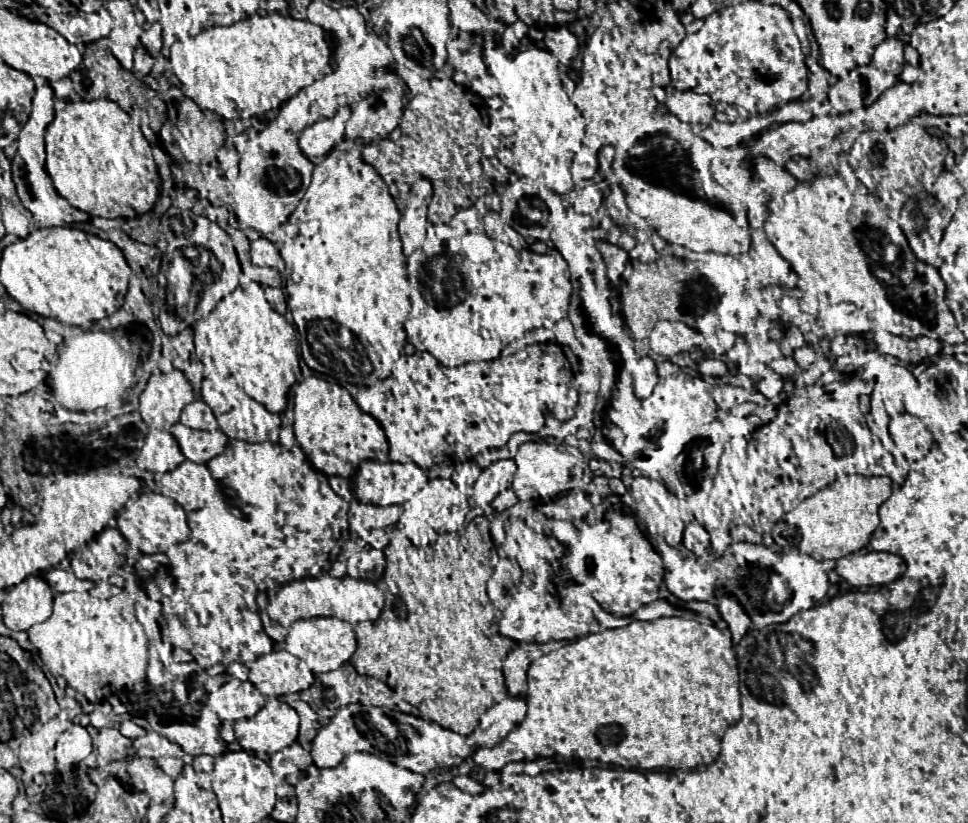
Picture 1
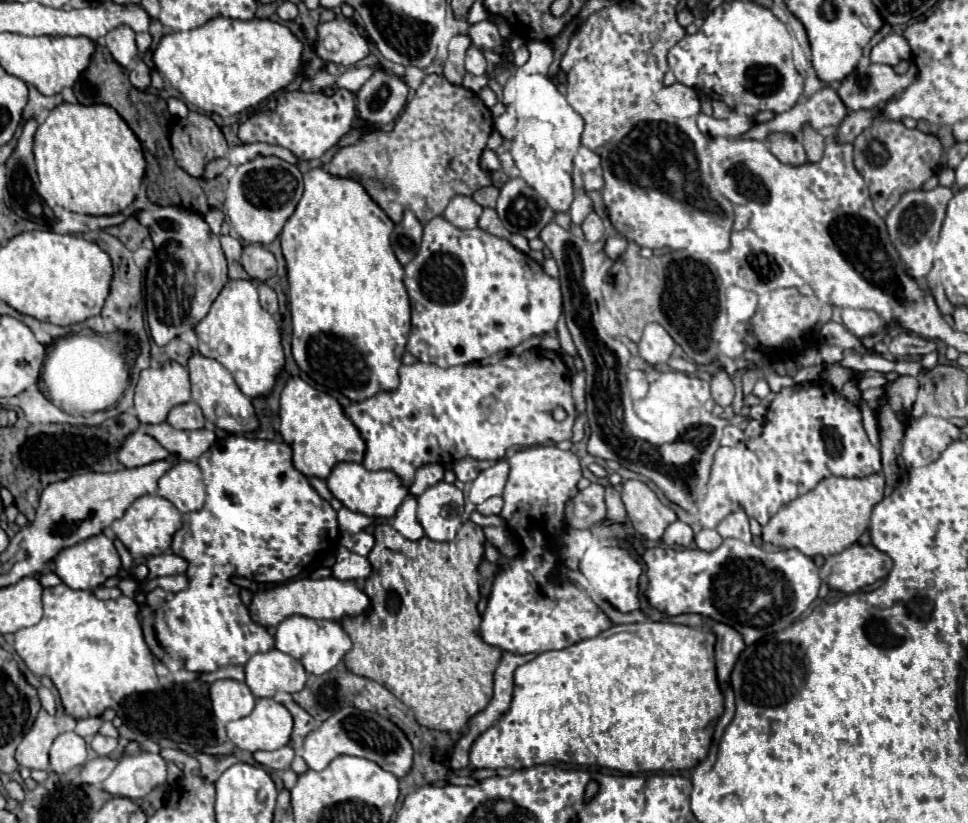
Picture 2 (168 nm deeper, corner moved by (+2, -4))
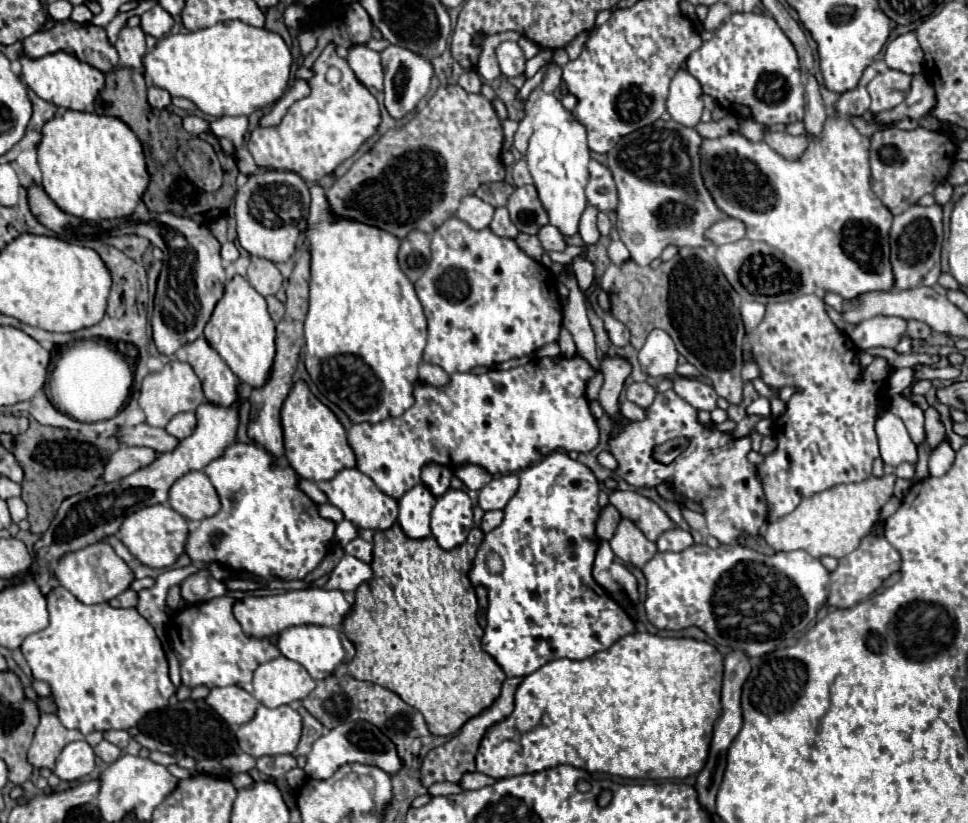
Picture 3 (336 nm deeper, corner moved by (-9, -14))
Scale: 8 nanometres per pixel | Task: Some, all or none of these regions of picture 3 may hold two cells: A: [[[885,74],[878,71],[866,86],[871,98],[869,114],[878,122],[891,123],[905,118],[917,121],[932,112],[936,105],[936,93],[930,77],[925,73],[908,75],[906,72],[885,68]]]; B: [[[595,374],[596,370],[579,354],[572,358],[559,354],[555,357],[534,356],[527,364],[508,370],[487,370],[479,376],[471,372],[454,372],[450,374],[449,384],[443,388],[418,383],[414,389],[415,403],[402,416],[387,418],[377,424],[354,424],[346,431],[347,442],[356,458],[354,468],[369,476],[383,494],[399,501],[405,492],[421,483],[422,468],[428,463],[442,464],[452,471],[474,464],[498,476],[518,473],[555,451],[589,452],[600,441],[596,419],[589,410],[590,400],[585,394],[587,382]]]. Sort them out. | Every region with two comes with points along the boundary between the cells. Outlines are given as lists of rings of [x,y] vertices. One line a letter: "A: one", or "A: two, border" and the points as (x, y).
A: two, border (913, 75), (910, 88), (901, 103), (871, 115)
B: one

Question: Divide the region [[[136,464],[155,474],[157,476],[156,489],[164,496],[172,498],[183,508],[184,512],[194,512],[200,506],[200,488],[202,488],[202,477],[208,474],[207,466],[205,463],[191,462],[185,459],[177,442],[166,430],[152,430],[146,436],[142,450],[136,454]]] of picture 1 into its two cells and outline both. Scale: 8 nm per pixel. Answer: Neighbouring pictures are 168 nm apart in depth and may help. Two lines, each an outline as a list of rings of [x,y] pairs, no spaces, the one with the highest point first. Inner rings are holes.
[[[152,430],[144,440],[142,450],[136,454],[136,464],[156,476],[172,470],[184,459],[177,442],[166,430]]]
[[[184,459],[172,470],[156,477],[157,490],[172,498],[184,512],[194,512],[200,506],[200,488],[202,477],[207,476],[205,463],[191,462]]]

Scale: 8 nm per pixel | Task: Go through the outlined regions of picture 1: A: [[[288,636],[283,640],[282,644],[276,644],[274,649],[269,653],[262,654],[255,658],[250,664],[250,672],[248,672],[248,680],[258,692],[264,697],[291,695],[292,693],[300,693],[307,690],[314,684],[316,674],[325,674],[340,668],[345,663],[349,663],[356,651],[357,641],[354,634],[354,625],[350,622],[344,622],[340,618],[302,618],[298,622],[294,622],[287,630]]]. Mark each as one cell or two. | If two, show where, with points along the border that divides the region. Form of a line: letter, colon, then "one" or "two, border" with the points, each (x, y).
A: two, border (282, 644), (285, 649), (299, 657), (315, 674)

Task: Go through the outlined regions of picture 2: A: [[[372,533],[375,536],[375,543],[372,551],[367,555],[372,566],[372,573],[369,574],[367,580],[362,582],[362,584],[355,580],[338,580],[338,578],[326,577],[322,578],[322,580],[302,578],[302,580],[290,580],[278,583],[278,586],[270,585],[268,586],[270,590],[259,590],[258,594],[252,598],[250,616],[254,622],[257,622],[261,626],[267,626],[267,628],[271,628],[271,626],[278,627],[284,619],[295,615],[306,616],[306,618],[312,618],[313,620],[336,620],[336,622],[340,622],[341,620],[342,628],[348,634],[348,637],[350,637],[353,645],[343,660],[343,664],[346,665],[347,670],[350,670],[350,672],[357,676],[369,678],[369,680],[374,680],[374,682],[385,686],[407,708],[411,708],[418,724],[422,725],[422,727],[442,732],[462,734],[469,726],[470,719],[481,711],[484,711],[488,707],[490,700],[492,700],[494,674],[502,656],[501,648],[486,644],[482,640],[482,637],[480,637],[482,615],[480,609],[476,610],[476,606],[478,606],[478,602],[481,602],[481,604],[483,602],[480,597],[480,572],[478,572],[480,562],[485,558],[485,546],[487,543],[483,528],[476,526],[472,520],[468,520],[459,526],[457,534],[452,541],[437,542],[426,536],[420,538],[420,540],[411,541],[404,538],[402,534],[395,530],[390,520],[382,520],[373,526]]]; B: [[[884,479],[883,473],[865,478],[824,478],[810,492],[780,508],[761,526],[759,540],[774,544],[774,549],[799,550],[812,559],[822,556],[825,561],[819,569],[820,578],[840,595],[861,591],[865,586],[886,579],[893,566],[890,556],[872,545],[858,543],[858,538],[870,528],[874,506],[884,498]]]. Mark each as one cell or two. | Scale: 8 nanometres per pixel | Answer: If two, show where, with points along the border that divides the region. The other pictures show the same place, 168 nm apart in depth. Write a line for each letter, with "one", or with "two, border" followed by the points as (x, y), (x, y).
A: two, border (362, 584), (362, 589), (370, 601), (368, 609), (355, 616), (345, 616), (341, 620)
B: two, border (857, 543), (840, 550), (824, 558)

